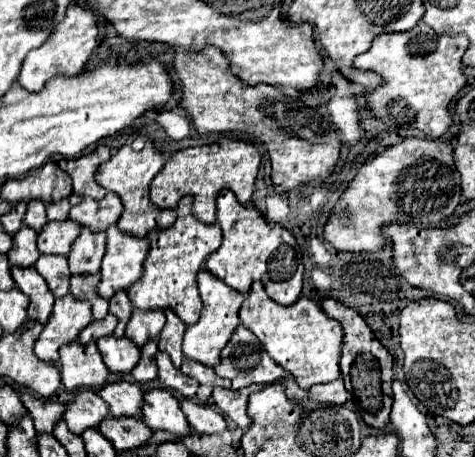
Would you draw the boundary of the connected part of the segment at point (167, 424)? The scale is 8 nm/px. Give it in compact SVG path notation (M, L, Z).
M153 387L143 393L143 421L153 431L163 429L175 435L189 433L189 421L185 419L179 401L167 389Z

